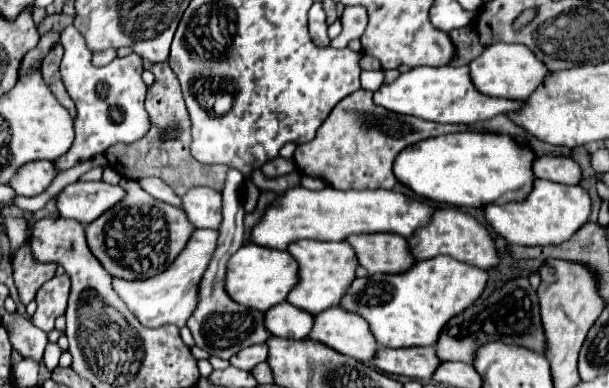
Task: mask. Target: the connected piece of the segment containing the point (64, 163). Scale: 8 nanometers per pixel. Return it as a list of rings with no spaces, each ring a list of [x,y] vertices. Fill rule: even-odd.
[[[73,25],[61,31],[61,45],[65,47],[65,55],[61,61],[61,77],[69,97],[77,105],[75,141],[65,153],[65,157],[59,157],[55,161],[55,165],[63,171],[105,153],[117,143],[133,143],[145,137],[145,133],[149,131],[149,117],[143,107],[147,93],[147,85],[141,79],[143,59],[137,53],[131,53],[123,59],[117,57],[105,67],[93,67],[91,51],[85,47],[85,39]]]

